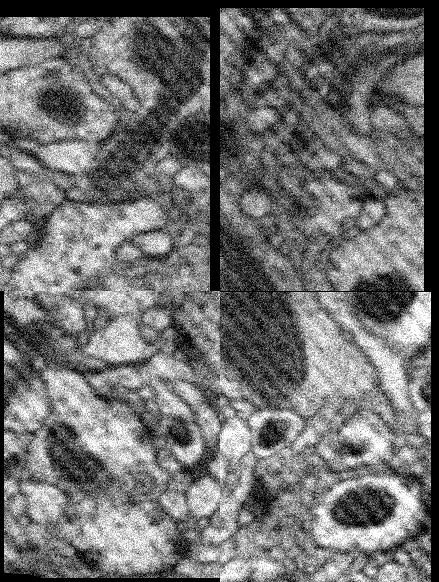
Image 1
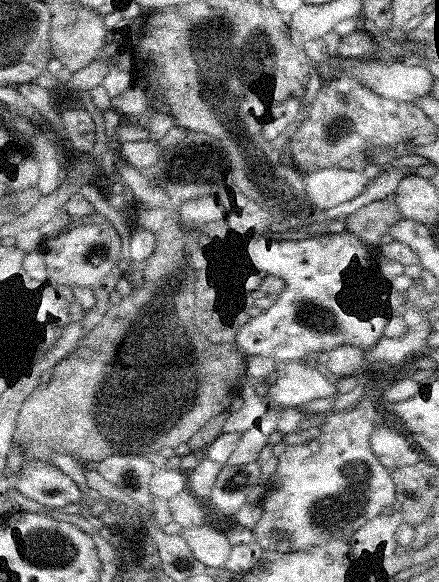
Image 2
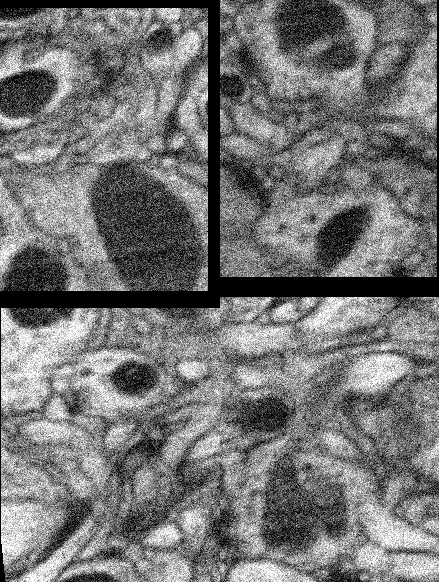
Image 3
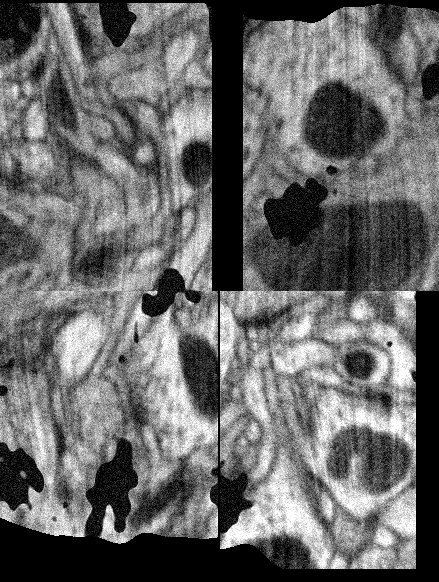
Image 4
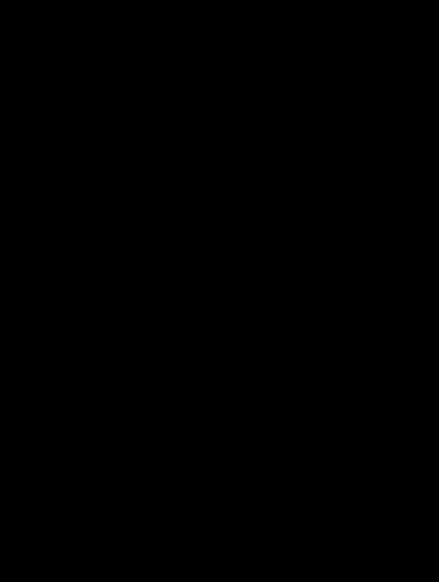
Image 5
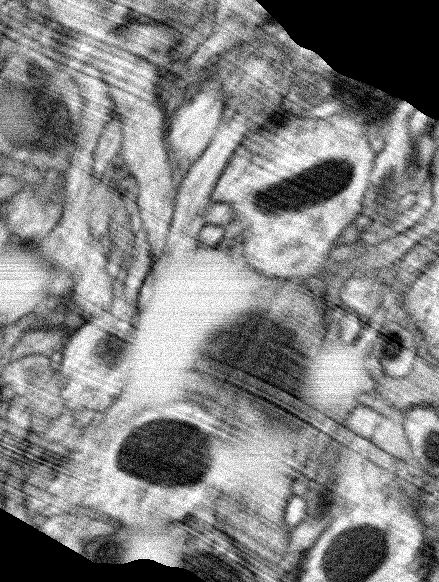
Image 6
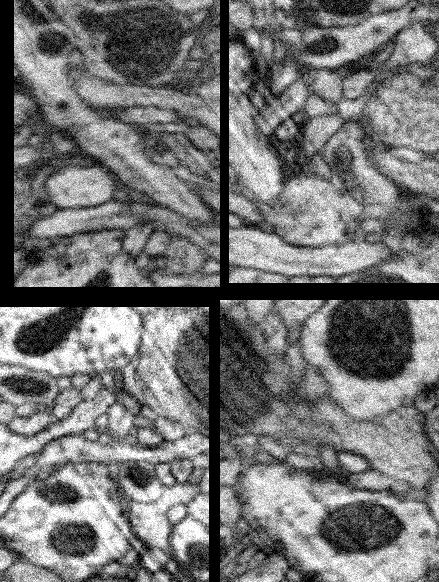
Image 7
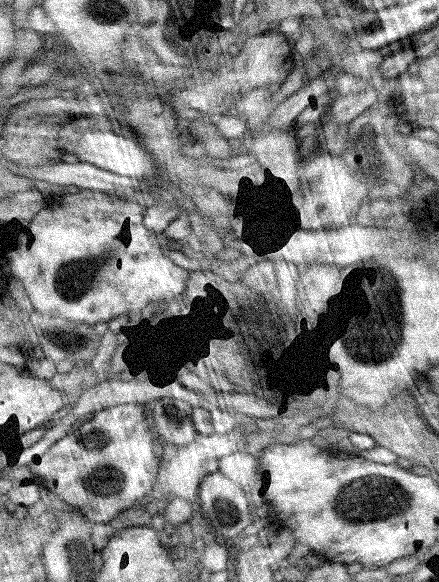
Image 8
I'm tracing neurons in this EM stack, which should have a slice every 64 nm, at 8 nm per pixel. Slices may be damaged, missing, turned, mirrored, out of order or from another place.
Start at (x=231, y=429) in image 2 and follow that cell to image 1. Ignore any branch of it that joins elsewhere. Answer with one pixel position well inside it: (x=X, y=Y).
(x=162, y=366)

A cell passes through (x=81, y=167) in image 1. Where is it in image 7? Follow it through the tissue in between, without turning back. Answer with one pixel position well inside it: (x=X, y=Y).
(x=70, y=186)

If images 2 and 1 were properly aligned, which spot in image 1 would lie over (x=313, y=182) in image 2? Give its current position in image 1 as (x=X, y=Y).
(x=94, y=148)

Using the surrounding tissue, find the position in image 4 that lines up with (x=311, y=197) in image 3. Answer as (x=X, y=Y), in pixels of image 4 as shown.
(x=226, y=365)

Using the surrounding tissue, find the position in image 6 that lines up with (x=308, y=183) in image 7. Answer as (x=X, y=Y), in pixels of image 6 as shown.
(x=74, y=348)

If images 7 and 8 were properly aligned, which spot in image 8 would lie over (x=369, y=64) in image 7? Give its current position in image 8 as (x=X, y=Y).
(x=415, y=42)

